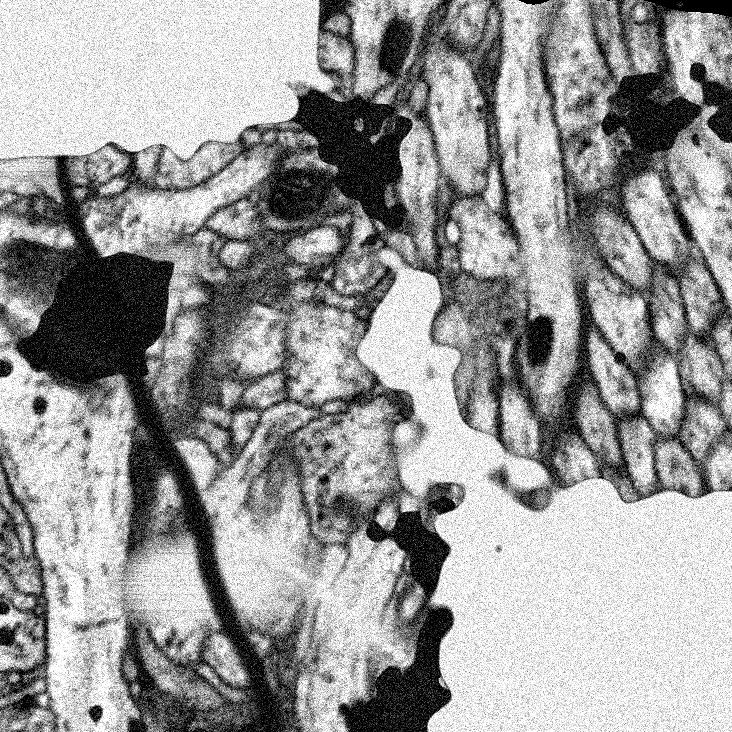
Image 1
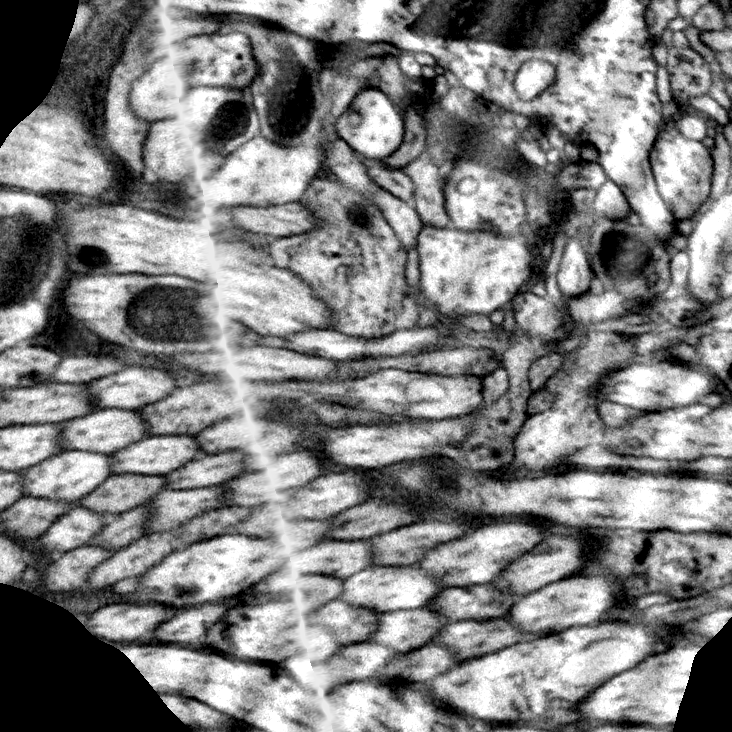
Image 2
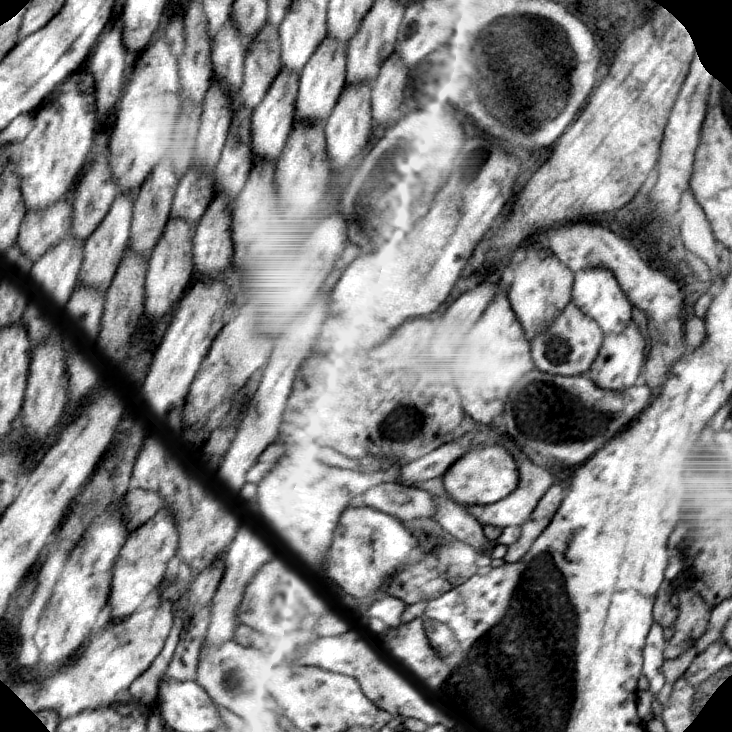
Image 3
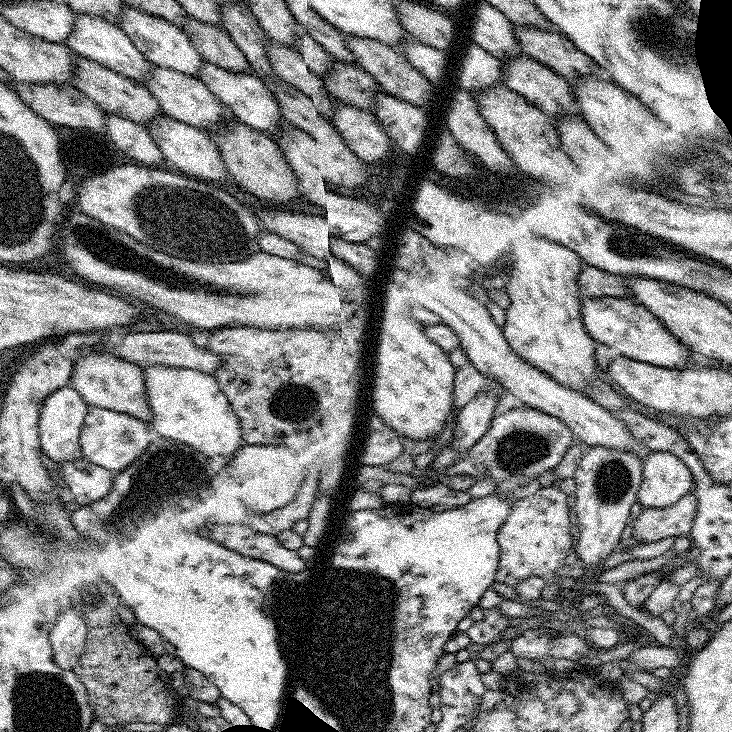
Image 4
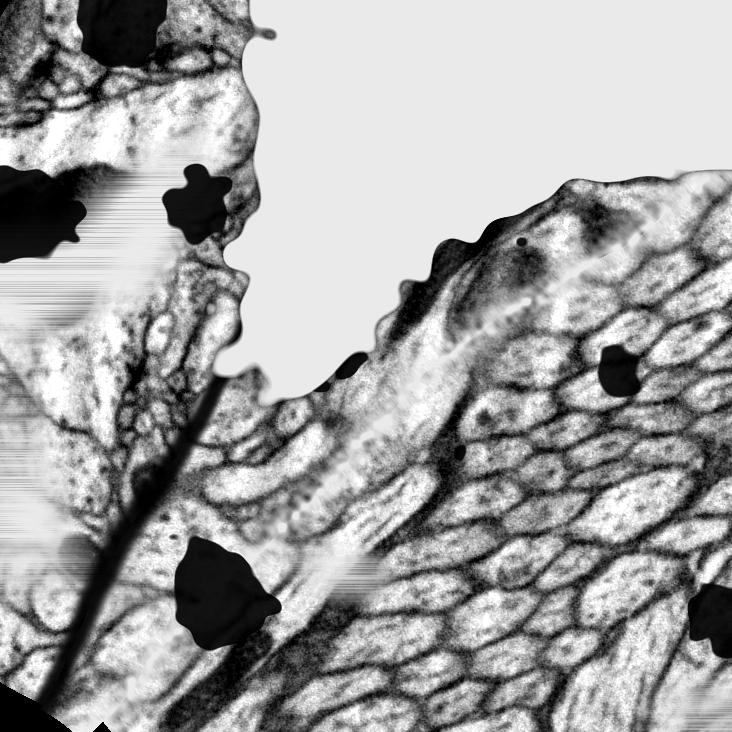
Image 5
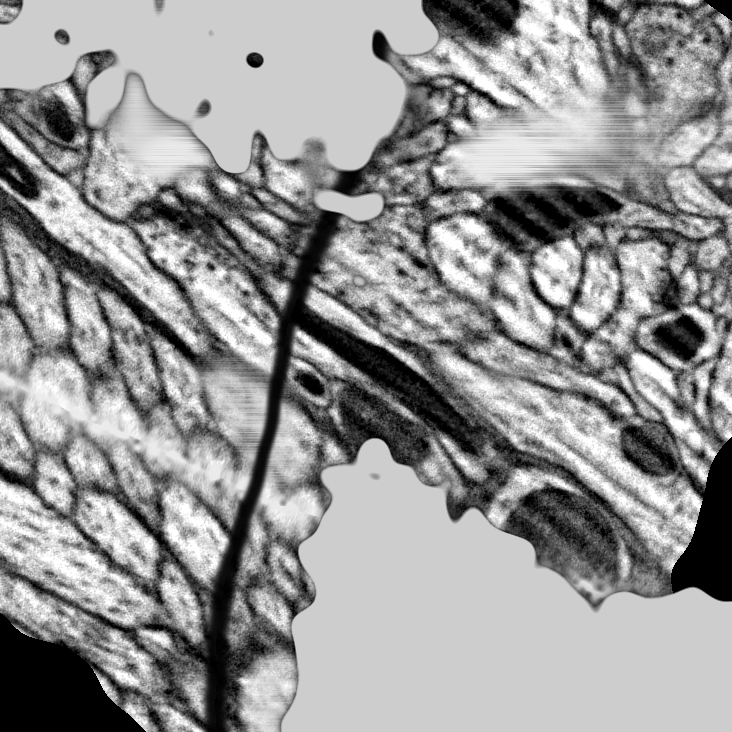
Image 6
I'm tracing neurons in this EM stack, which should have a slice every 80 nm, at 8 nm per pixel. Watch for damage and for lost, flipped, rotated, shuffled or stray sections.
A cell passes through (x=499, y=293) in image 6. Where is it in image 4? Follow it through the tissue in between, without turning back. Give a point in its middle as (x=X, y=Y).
(x=105, y=382)

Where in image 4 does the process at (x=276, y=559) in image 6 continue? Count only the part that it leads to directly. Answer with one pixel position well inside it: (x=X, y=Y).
(x=217, y=48)

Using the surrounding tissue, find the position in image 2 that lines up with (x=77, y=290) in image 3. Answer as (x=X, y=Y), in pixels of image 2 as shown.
(x=400, y=560)

